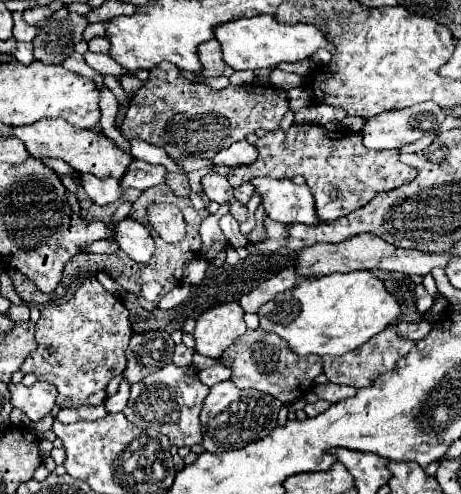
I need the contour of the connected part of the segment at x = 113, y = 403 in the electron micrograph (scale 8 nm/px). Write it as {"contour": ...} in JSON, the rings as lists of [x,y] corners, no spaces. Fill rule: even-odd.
{"contour":[[[122,381],[120,387],[118,387],[118,393],[110,395],[106,401],[104,401],[104,407],[108,409],[108,413],[118,413],[126,407],[126,401],[128,401],[128,393],[130,393],[130,383]]]}

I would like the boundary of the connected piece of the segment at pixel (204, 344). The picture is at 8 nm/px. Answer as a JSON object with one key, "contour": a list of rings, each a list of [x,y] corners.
{"contour":[[[238,303],[216,305],[196,319],[194,351],[218,359],[228,345],[232,345],[246,331],[244,311]]]}

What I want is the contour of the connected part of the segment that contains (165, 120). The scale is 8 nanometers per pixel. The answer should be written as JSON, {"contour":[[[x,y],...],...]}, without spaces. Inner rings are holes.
{"contour":[[[166,65],[162,71],[160,67],[152,69],[152,79],[148,79],[144,87],[136,91],[120,131],[128,141],[138,137],[146,143],[162,147],[172,159],[212,159],[220,147],[230,147],[234,141],[244,141],[246,135],[254,133],[256,129],[278,129],[286,111],[288,97],[282,89],[250,83],[238,87],[230,85],[226,89],[214,91],[208,85],[184,79],[180,71],[178,77],[172,79]]]}

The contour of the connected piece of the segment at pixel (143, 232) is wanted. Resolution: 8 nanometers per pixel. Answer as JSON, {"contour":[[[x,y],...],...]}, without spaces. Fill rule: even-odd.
{"contour":[[[124,217],[114,223],[114,239],[120,249],[138,263],[148,263],[154,253],[154,239],[150,231],[132,217]]]}

